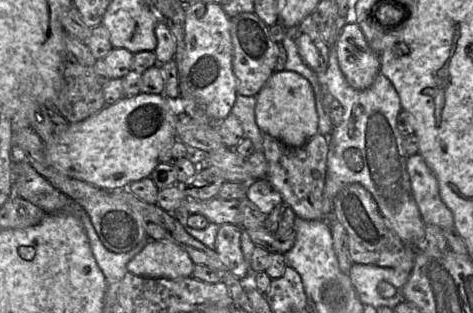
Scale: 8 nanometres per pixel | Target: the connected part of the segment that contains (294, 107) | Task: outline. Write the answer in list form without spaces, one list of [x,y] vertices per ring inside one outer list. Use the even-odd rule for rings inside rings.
[[[275,71],[256,95],[256,123],[263,134],[291,147],[303,146],[318,133],[318,114],[310,82],[294,71]]]

